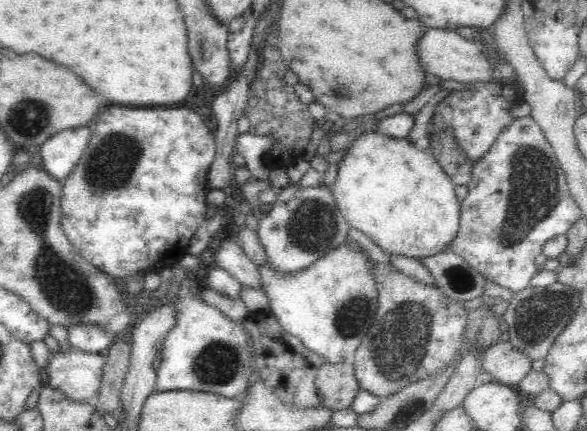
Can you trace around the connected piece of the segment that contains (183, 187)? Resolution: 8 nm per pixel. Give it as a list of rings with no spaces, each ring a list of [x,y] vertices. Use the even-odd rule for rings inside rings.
[[[108,107],[98,115],[89,147],[86,147],[80,163],[63,181],[62,229],[73,248],[88,264],[119,283],[141,271],[154,273],[169,266],[174,267],[186,255],[192,235],[204,221],[209,191],[206,175],[215,155],[213,133],[192,109]],[[118,135],[136,141],[118,141]]]

